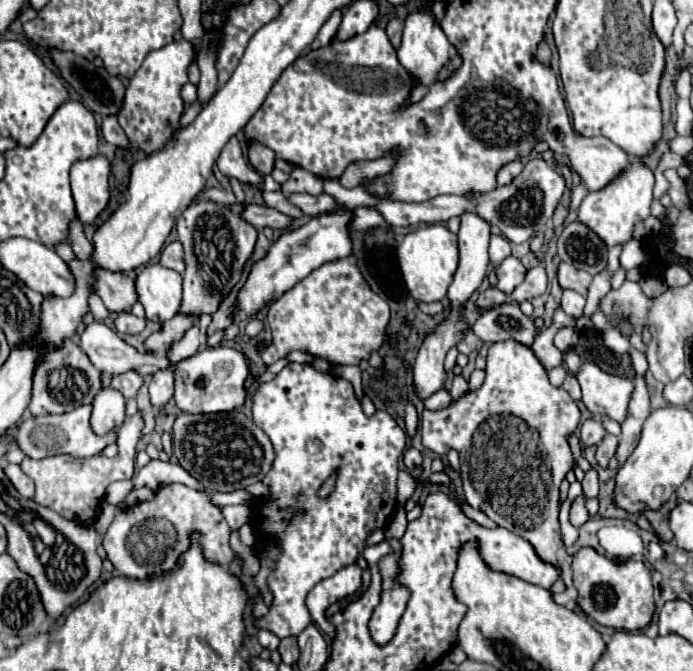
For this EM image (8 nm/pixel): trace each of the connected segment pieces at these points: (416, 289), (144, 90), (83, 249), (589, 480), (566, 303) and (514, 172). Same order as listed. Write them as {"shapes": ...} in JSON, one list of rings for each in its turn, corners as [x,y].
{"shapes":[[[[432,224],[408,232],[398,246],[398,264],[404,276],[404,284],[416,302],[436,302],[446,298],[458,266],[458,238],[442,224]]],[[[180,40],[172,42],[156,52],[152,52],[138,72],[130,78],[130,84],[124,94],[122,108],[118,112],[118,124],[126,132],[132,148],[152,154],[160,150],[170,136],[178,130],[178,120],[184,112],[184,102],[180,98],[180,88],[188,82],[188,66],[194,60],[194,48],[190,42]]],[[[76,220],[70,226],[70,242],[72,242],[72,250],[80,260],[88,260],[92,256],[92,244],[88,244],[88,238],[84,236],[82,224]]],[[[596,470],[586,472],[586,478],[582,480],[582,490],[586,498],[596,498],[598,496],[598,474]]],[[[564,290],[562,294],[562,310],[572,316],[572,318],[580,318],[582,316],[582,310],[584,310],[584,298],[578,296],[576,292],[570,292],[570,290]]],[[[514,160],[514,162],[504,164],[504,166],[498,170],[498,174],[496,174],[496,182],[498,182],[498,186],[510,184],[520,172],[522,172],[522,162],[520,162],[520,160]]]]}

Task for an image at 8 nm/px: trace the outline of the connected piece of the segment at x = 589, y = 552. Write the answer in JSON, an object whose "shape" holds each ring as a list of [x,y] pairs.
{"shape":[[[580,548],[572,556],[574,586],[578,590],[578,606],[594,618],[598,624],[614,630],[642,630],[650,624],[654,616],[654,598],[652,598],[652,576],[644,562],[636,560],[610,560],[600,556],[594,548]]]}

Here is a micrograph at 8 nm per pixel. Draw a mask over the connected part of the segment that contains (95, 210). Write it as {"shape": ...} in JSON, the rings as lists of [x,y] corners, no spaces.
{"shape":[[[102,154],[90,160],[78,160],[70,168],[72,198],[82,224],[94,224],[94,220],[106,210],[110,202],[108,176],[110,162]]]}

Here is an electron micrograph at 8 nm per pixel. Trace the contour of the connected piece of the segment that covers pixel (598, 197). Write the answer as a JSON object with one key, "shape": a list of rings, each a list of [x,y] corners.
{"shape":[[[630,164],[614,184],[608,184],[606,188],[598,192],[590,192],[578,210],[578,218],[582,224],[586,224],[594,234],[598,234],[606,246],[626,244],[632,240],[634,226],[650,216],[650,204],[652,204],[652,188],[654,188],[654,174],[644,164]]]}

